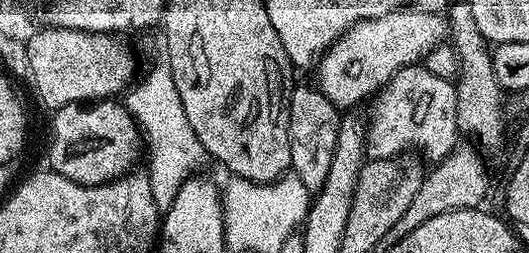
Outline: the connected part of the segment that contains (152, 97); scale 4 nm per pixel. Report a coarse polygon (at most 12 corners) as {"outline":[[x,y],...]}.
{"outline":[[156,32],[153,69],[126,105],[144,133],[164,212],[210,159]]}

